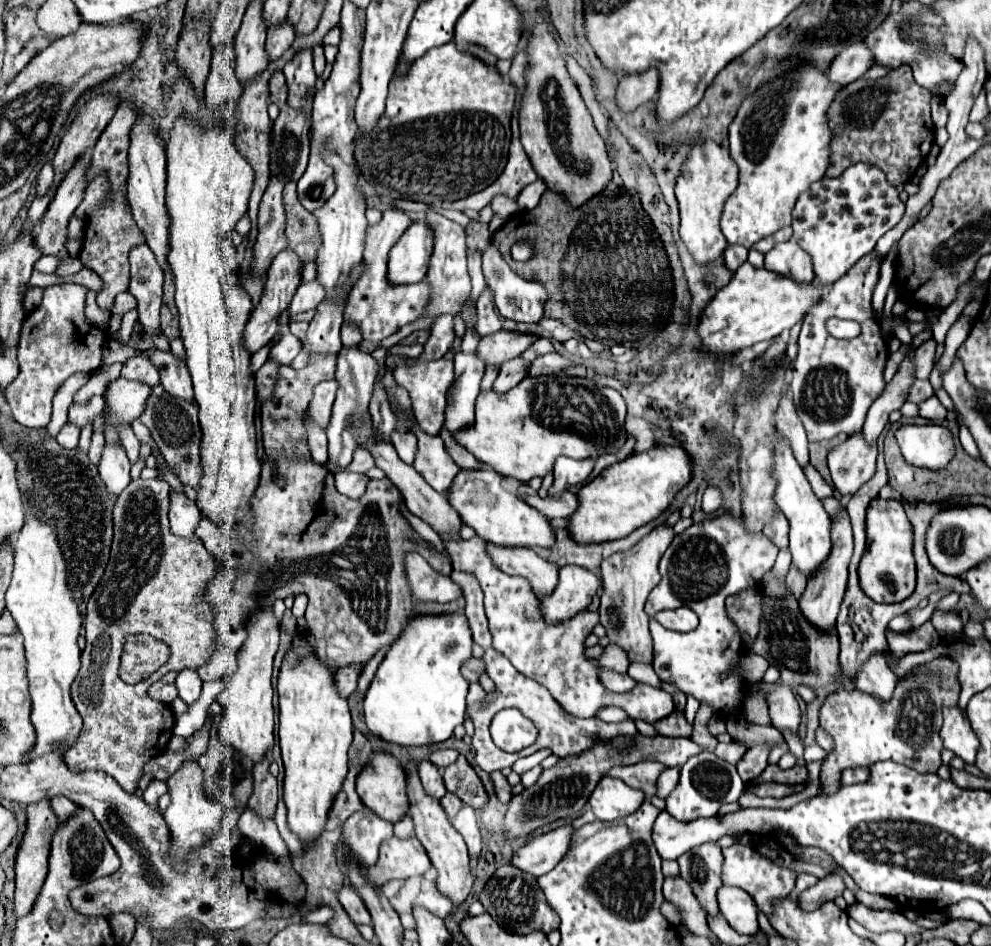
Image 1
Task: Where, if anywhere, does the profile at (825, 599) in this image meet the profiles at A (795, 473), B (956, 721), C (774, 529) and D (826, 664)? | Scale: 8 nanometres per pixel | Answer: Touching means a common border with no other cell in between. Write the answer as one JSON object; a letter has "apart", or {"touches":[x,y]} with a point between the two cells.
{"A":{"touches":[829,550]},"B":"apart","C":"apart","D":{"touches":[808,619]}}

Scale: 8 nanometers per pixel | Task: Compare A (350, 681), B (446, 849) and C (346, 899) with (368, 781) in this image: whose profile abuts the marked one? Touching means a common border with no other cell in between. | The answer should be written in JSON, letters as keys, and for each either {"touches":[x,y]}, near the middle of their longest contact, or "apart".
{"A":"apart","B":{"touches":[406,791]},"C":"apart"}

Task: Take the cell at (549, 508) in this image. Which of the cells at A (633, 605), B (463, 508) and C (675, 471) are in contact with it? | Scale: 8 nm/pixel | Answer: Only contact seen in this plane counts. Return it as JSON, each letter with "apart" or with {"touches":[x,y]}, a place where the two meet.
{"A":"apart","B":{"touches":[534,508]},"C":{"touches":[576,506]}}

